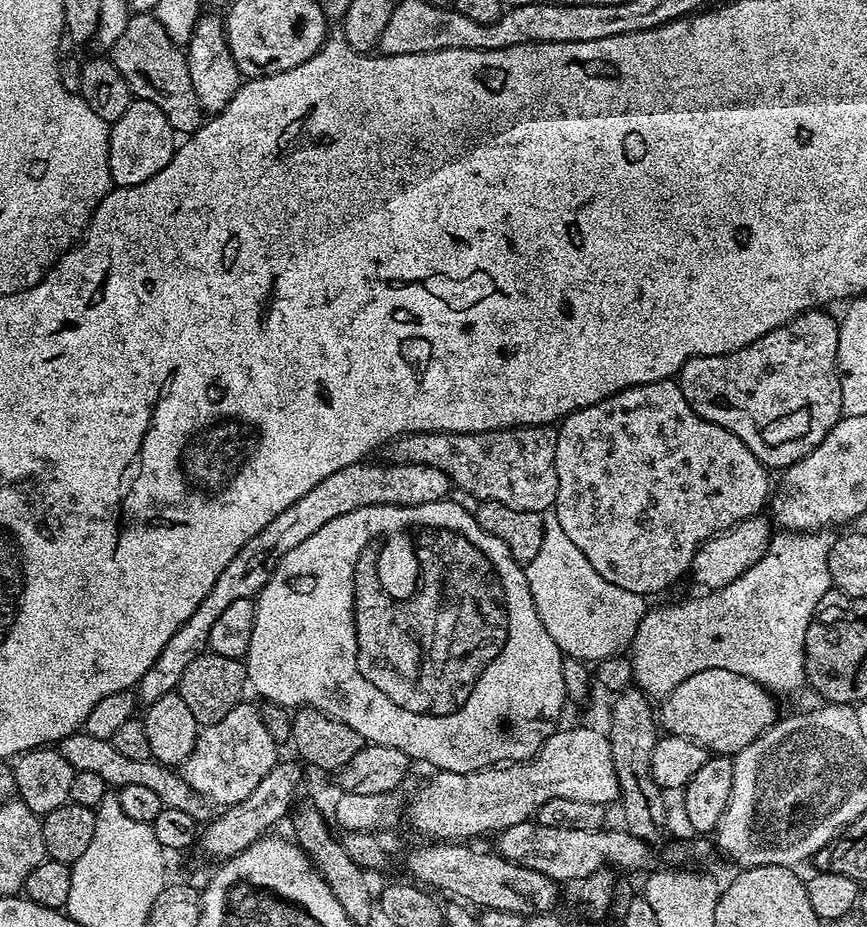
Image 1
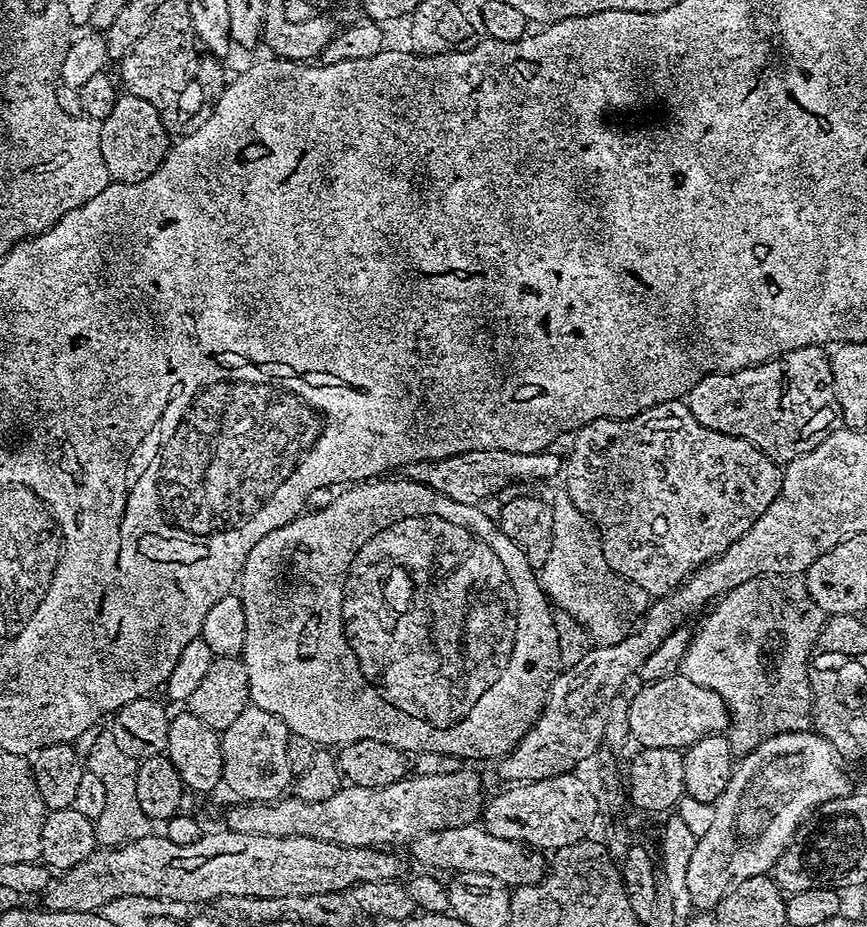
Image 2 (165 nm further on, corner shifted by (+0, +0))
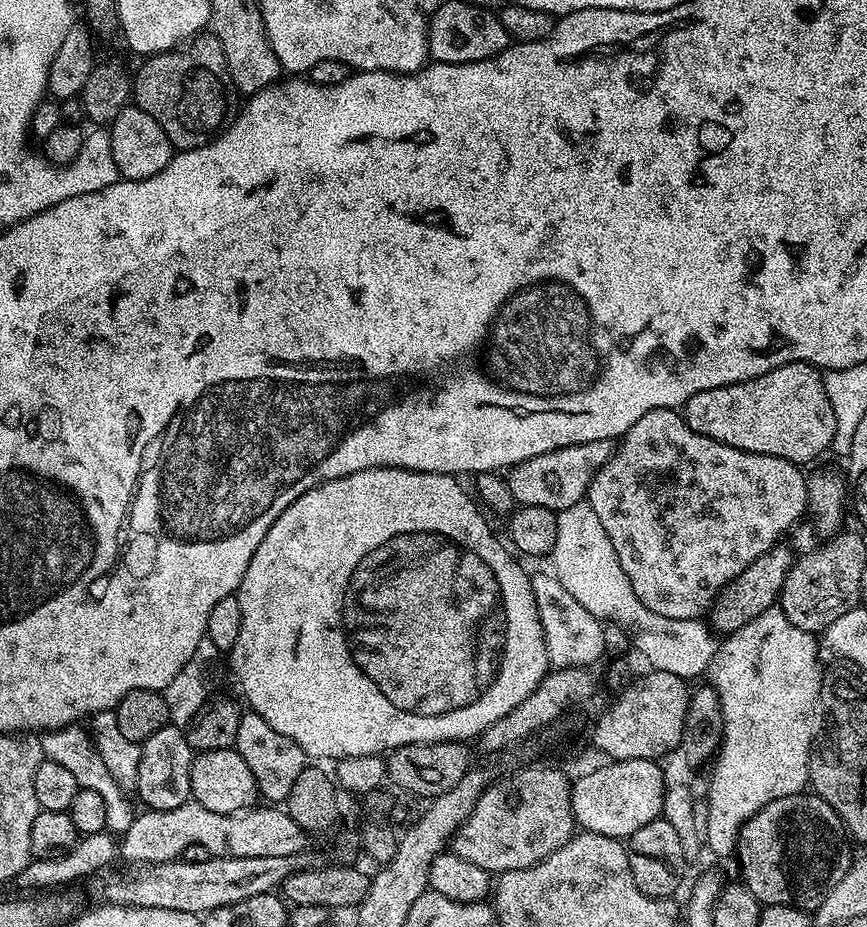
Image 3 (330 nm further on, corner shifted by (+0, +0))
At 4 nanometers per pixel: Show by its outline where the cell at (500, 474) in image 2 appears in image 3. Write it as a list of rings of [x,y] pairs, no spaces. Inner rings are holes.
[[[611,440],[582,442],[550,450],[546,454],[538,454],[538,458],[516,464],[506,476],[512,499],[520,506],[542,506],[558,514],[587,497],[588,487],[594,482],[598,470],[602,470],[604,463],[612,457],[613,451],[614,444]]]

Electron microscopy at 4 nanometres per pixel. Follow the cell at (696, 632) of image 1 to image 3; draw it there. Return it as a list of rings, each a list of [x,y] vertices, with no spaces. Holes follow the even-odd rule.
[[[780,607],[770,608],[758,614],[758,618],[754,618],[754,622],[746,622],[746,626],[742,626],[736,632],[731,633],[727,637],[728,640],[719,645],[716,649],[716,656],[712,660],[712,665],[706,669],[706,676],[709,676],[710,687],[716,691],[722,706],[722,714],[724,715],[724,739],[721,741],[718,749],[718,757],[712,781],[708,784],[708,836],[706,832],[706,848],[713,852],[716,856],[733,855],[736,847],[736,837],[740,835],[740,828],[749,818],[758,810],[762,810],[762,806],[766,806],[770,802],[774,802],[778,798],[786,798],[792,796],[796,792],[805,791],[808,784],[808,759],[812,753],[812,745],[814,737],[817,735],[816,728],[816,708],[818,712],[818,701],[822,696],[822,683],[820,684],[820,672],[816,669],[816,644],[818,648],[818,640],[813,633],[802,630],[798,626],[794,626],[794,622],[790,622],[790,618],[786,618],[786,614]]]

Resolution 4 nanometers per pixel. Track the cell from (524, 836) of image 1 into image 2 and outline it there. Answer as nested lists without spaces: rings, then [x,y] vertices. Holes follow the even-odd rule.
[[[476,822],[422,834],[410,841],[406,851],[421,864],[421,869],[441,868],[442,871],[448,872],[447,874],[466,871],[490,874],[491,877],[498,878],[499,882],[512,888],[537,884],[546,875],[545,853],[541,849],[531,848],[528,844],[506,842],[506,838],[494,838],[494,834],[490,834]]]

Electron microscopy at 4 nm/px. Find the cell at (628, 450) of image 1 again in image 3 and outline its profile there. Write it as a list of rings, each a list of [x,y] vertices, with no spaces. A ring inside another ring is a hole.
[[[659,408],[650,410],[650,414],[642,414],[624,436],[619,437],[612,457],[598,470],[594,482],[588,487],[587,504],[598,514],[602,522],[602,530],[606,530],[606,538],[610,538],[610,546],[614,546],[614,554],[618,554],[618,562],[622,562],[622,570],[626,570],[626,578],[630,578],[630,586],[634,586],[634,594],[642,598],[642,602],[654,614],[662,614],[662,618],[675,620],[699,621],[700,615],[707,613],[715,604],[717,596],[723,592],[731,580],[738,578],[762,554],[777,547],[781,543],[780,536],[784,536],[800,520],[800,515],[805,515],[808,507],[808,481],[801,465],[792,464],[786,458],[767,456],[743,452],[737,448],[726,446],[722,442],[714,442],[714,438],[706,438],[694,430],[684,421],[683,415],[674,408]]]

